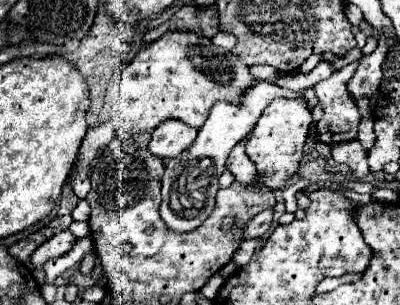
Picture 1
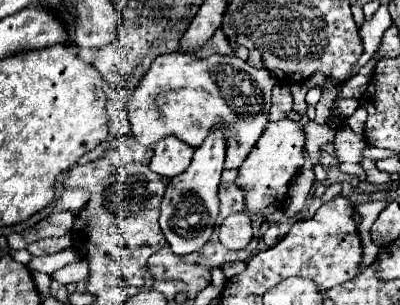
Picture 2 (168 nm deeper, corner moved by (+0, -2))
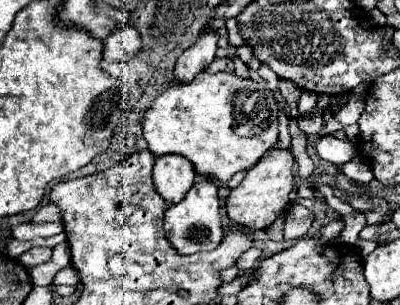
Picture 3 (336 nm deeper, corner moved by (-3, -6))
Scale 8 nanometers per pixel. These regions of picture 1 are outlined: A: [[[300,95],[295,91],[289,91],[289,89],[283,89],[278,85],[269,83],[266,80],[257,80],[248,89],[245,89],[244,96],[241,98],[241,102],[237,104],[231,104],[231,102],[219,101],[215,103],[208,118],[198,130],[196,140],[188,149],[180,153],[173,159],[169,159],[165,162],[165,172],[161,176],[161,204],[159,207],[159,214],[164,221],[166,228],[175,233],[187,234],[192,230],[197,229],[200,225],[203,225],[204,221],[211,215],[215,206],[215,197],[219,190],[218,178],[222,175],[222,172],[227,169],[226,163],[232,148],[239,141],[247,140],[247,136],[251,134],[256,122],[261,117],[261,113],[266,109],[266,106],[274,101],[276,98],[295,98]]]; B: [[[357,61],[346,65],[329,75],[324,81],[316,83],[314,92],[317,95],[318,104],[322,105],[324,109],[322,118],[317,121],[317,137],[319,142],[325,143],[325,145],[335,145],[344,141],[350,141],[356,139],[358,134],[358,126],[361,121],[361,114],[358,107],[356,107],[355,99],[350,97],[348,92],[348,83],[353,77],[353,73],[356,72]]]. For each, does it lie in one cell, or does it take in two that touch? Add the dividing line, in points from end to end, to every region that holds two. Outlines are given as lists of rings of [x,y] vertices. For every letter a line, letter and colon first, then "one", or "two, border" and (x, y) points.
A: one
B: one

